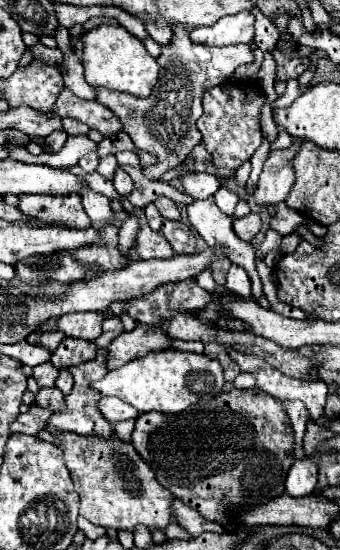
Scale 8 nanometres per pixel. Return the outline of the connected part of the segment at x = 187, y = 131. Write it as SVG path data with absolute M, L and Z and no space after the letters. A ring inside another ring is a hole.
M174 28L172 42L168 46L162 46L162 54L158 58L160 80L148 98L142 100L124 92L94 88L96 102L110 108L120 118L124 132L130 134L138 150L152 152L158 158L156 164L152 164L150 168L142 168L142 172L150 180L160 180L164 172L182 166L192 148L200 144L202 134L196 128L196 120L202 116L202 94L206 92L206 88L222 84L228 76L234 74L238 66L252 62L254 54L250 44L212 48L194 44L184 28Z

